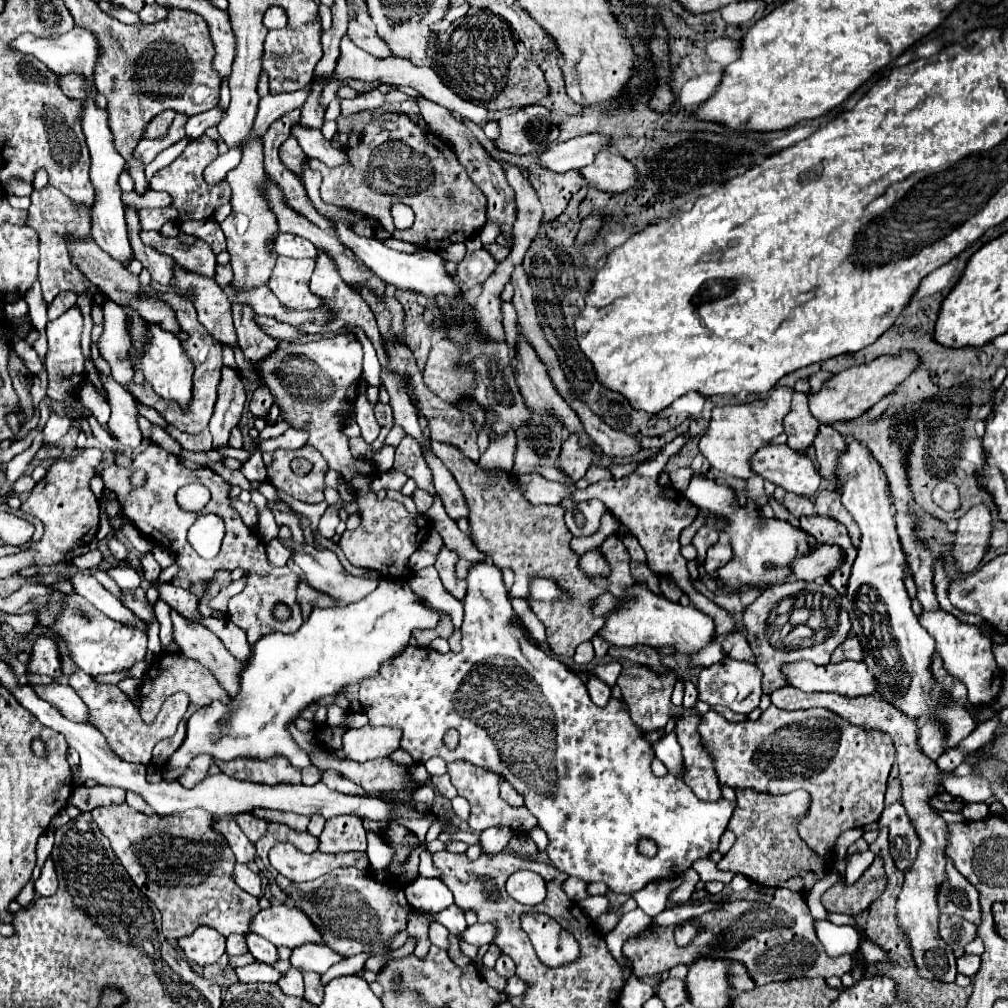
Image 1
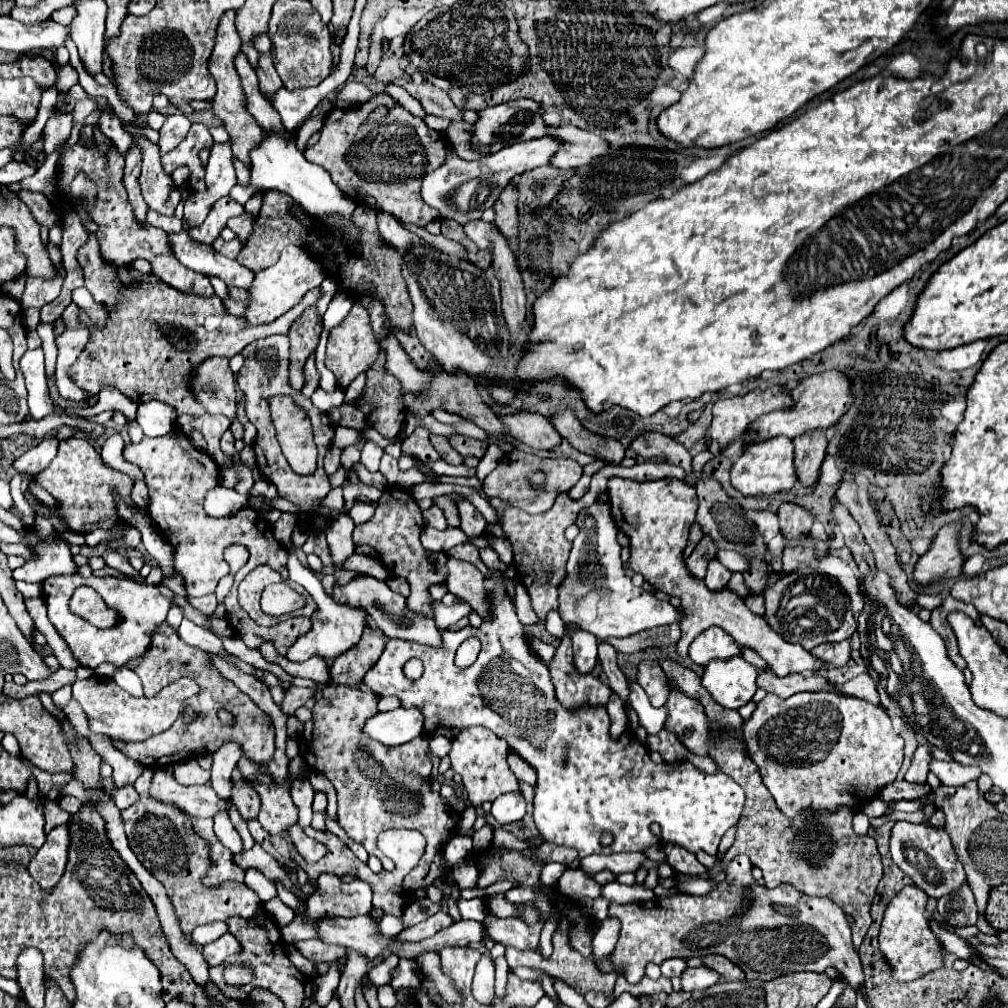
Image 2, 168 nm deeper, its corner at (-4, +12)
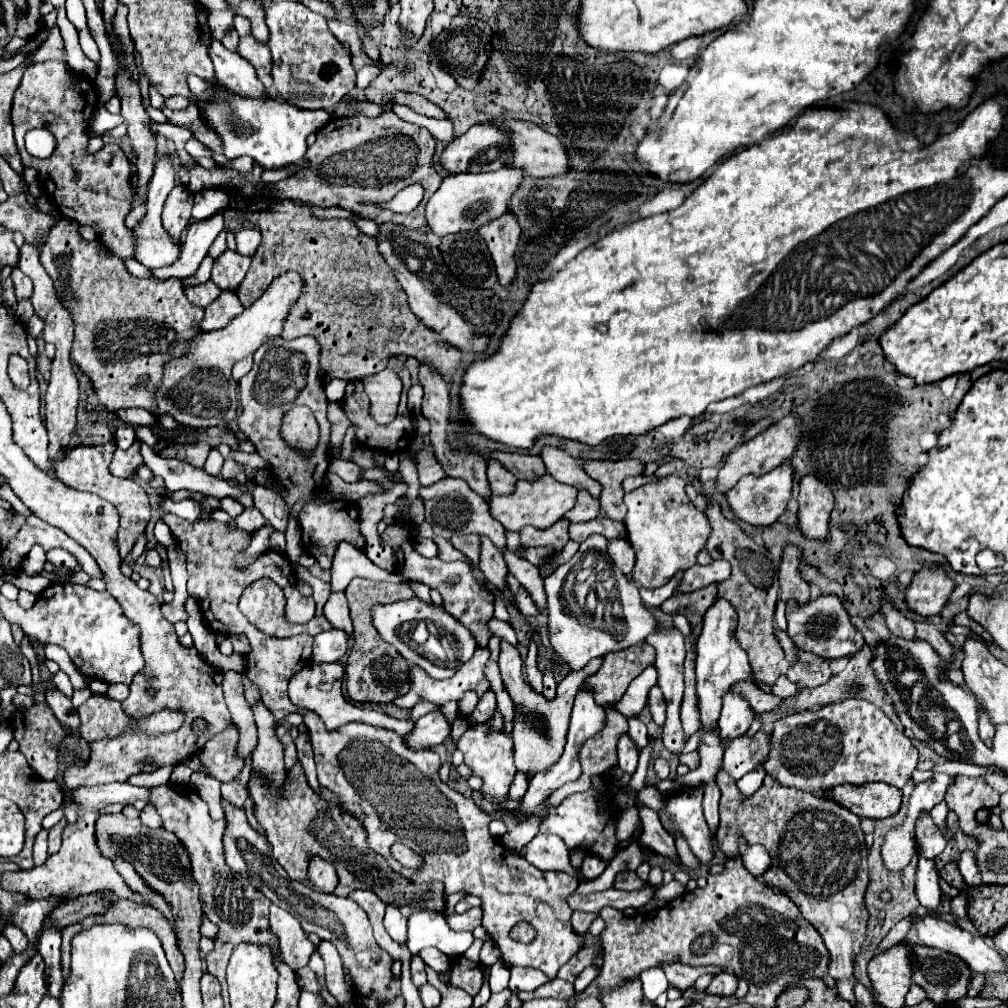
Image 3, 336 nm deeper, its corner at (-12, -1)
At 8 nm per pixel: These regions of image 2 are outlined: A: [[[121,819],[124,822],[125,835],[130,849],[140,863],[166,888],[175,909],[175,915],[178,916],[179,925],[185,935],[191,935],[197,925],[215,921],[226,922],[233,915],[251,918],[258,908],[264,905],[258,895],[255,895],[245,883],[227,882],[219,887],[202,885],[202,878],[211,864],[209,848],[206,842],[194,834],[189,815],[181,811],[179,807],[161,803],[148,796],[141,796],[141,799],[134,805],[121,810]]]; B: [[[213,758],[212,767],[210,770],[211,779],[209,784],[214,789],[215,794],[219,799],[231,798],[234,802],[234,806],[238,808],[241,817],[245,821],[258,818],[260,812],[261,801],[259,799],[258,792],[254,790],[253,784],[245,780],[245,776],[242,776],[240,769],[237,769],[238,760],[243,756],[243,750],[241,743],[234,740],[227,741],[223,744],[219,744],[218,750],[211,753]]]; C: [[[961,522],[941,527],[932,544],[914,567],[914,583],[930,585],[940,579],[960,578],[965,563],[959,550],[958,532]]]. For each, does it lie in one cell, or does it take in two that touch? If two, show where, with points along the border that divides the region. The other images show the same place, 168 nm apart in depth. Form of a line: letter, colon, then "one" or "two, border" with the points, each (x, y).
A: one
B: two, border (236, 768), (230, 773), (232, 784), (231, 797)
C: one

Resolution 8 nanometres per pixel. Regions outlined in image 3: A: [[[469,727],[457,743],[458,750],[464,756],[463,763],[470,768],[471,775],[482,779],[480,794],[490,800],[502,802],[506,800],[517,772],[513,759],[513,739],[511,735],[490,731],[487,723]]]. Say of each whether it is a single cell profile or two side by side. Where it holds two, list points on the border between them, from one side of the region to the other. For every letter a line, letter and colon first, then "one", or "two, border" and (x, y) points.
A: one

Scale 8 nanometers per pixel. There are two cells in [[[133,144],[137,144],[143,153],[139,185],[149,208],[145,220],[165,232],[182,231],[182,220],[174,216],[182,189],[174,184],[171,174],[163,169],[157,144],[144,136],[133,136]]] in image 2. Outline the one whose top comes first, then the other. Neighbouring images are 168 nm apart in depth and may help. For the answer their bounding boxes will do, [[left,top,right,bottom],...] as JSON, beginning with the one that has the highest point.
[[133,136,182,217],[145,210,184,232]]

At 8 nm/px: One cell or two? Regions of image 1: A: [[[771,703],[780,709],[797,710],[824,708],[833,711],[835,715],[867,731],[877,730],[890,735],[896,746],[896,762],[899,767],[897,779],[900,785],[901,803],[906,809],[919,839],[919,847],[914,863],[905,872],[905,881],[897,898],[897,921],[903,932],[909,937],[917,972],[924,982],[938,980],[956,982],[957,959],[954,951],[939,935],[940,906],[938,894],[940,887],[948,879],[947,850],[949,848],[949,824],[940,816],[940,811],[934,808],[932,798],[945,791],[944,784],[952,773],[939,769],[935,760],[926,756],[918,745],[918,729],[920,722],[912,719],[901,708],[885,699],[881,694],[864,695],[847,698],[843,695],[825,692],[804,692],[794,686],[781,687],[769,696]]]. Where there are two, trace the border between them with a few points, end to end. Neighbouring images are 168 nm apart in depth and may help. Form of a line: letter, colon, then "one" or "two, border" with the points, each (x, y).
A: one

